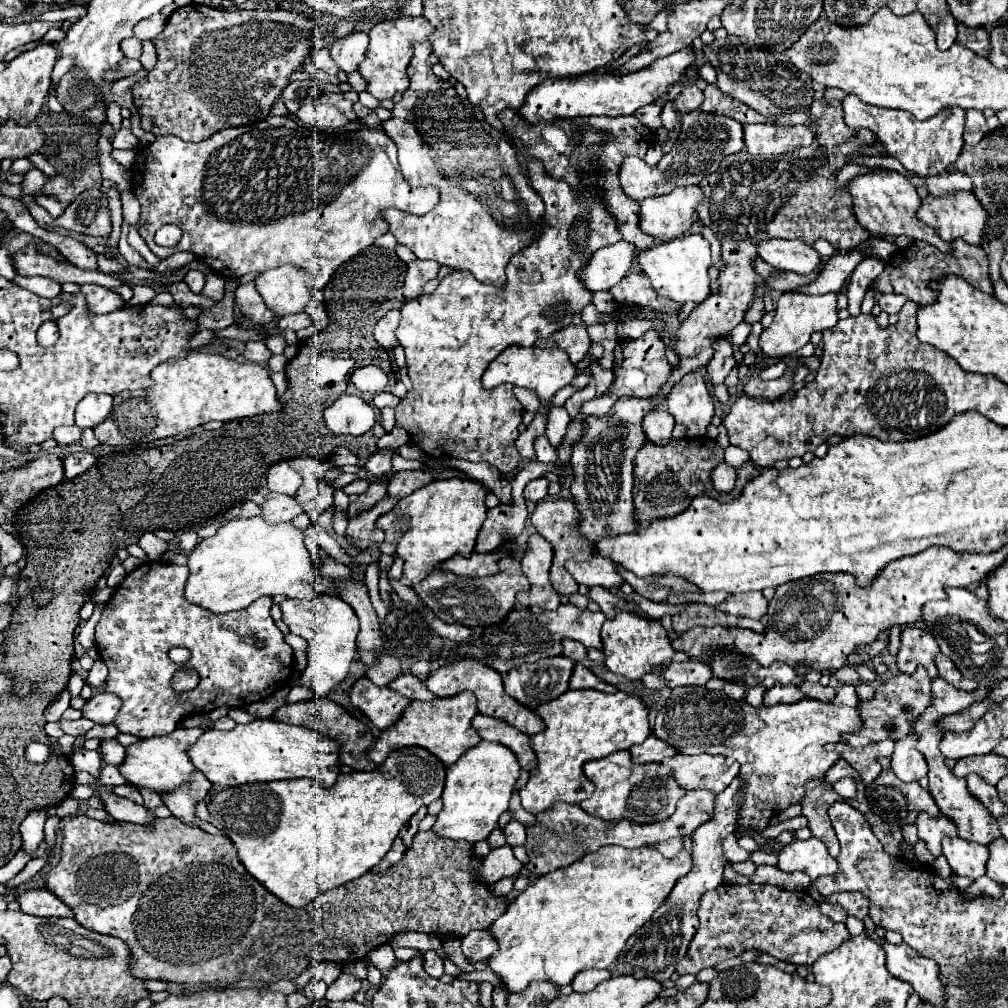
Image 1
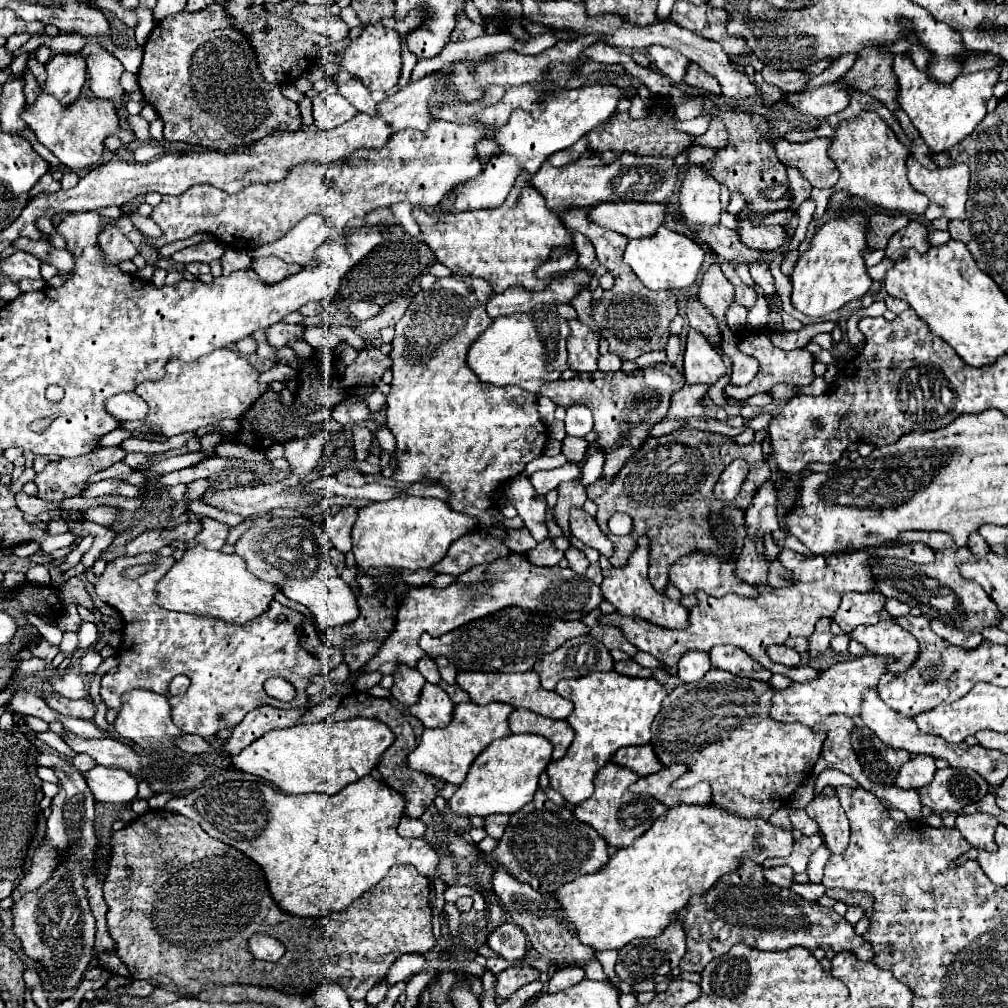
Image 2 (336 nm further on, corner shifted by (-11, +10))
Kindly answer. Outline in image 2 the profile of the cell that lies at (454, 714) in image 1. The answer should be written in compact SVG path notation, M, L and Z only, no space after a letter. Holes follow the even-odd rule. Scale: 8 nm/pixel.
M472 702L456 704L454 706L454 718L452 724L446 728L428 728L422 732L422 740L418 748L408 756L408 766L416 772L424 772L428 776L436 776L450 784L462 784L466 778L466 772L474 758L494 740L508 738L512 734L508 726L508 716L514 712L508 704L486 704L478 706Z

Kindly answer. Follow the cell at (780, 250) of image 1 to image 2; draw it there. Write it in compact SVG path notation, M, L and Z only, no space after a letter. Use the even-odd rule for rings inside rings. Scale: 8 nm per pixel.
M742 210L738 214L738 236L744 246L754 250L776 250L782 248L786 240L786 230L782 226L760 226L750 220L748 210Z

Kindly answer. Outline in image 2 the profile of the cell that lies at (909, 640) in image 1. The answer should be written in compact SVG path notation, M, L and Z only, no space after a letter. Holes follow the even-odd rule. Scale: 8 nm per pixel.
M892 620L878 622L874 626L858 626L850 632L850 638L856 638L868 652L878 656L892 656L894 662L888 666L892 674L908 670L918 654L918 642L902 626L896 626Z

